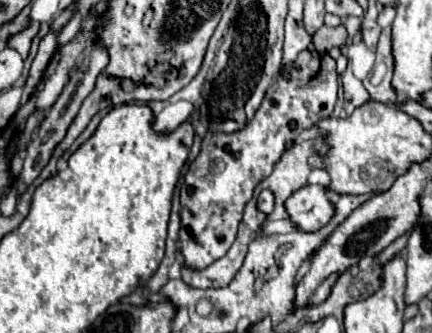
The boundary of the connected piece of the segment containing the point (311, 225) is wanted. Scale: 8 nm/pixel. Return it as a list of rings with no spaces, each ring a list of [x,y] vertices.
[[[304,186],[284,204],[288,218],[302,232],[316,232],[334,216],[334,204],[328,200],[324,186]]]

